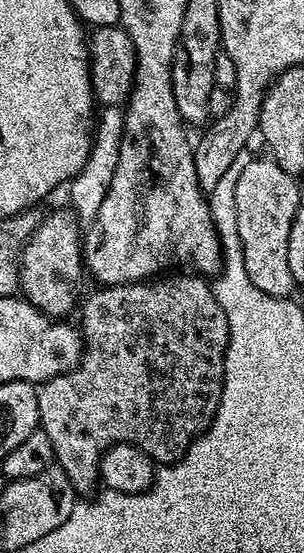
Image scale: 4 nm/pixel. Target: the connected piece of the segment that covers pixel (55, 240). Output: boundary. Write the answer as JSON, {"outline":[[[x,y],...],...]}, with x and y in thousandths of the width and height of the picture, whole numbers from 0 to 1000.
{"outline":[[[237,380],[151,389],[135,407],[69,454],[69,510],[63,528],[132,564],[178,575],[224,573],[224,564],[257,555],[253,512],[273,499],[273,412]]]}

